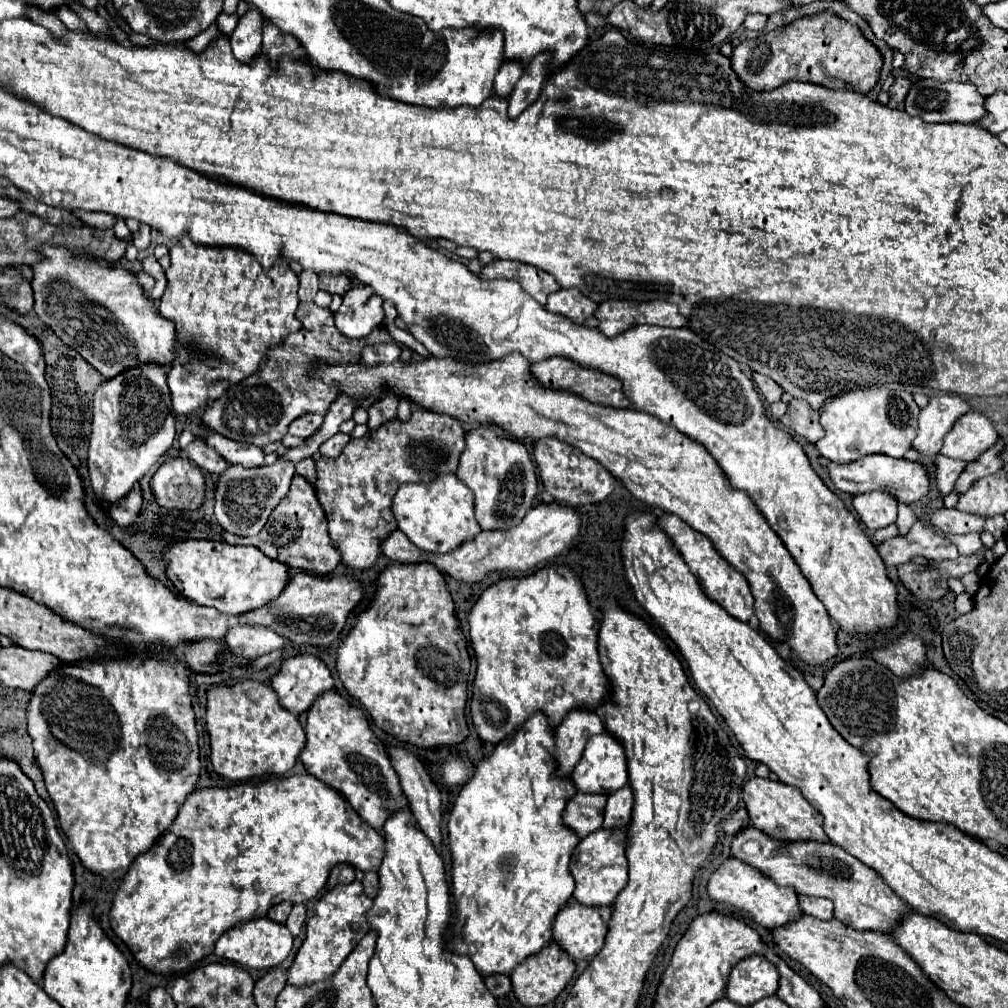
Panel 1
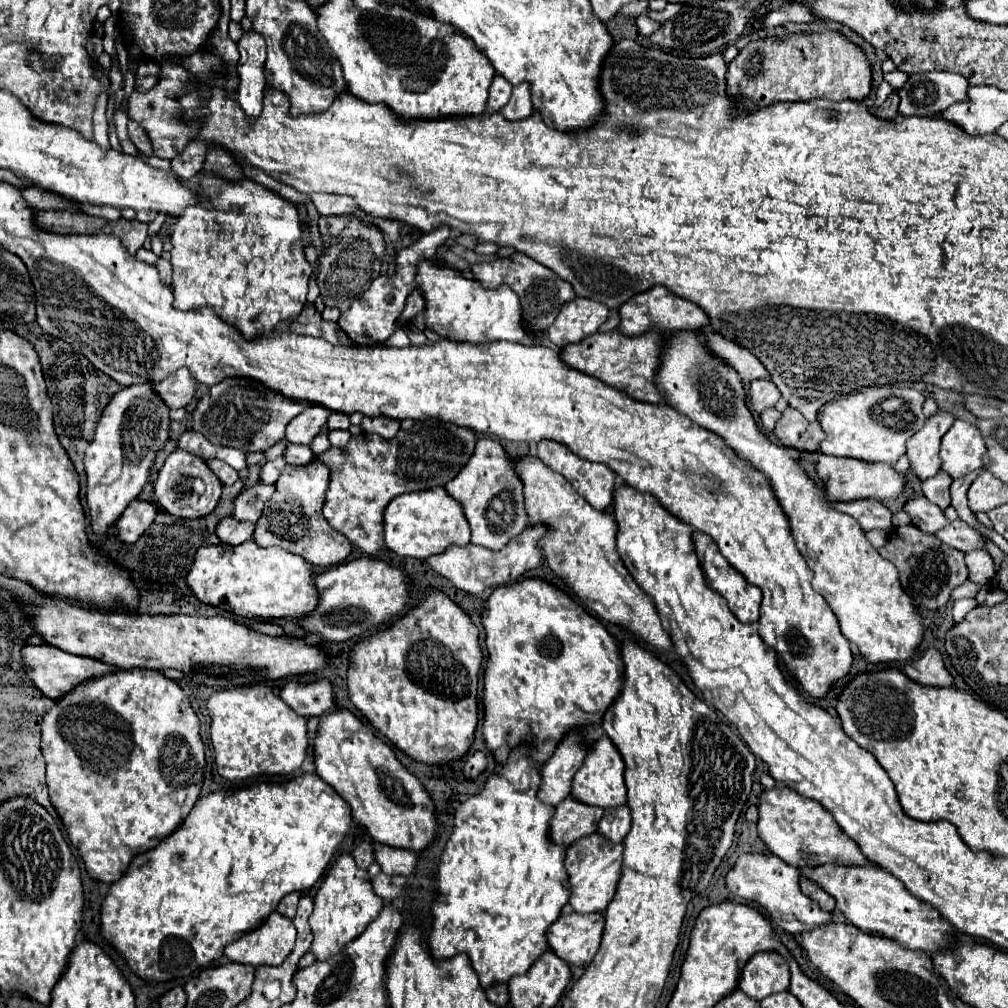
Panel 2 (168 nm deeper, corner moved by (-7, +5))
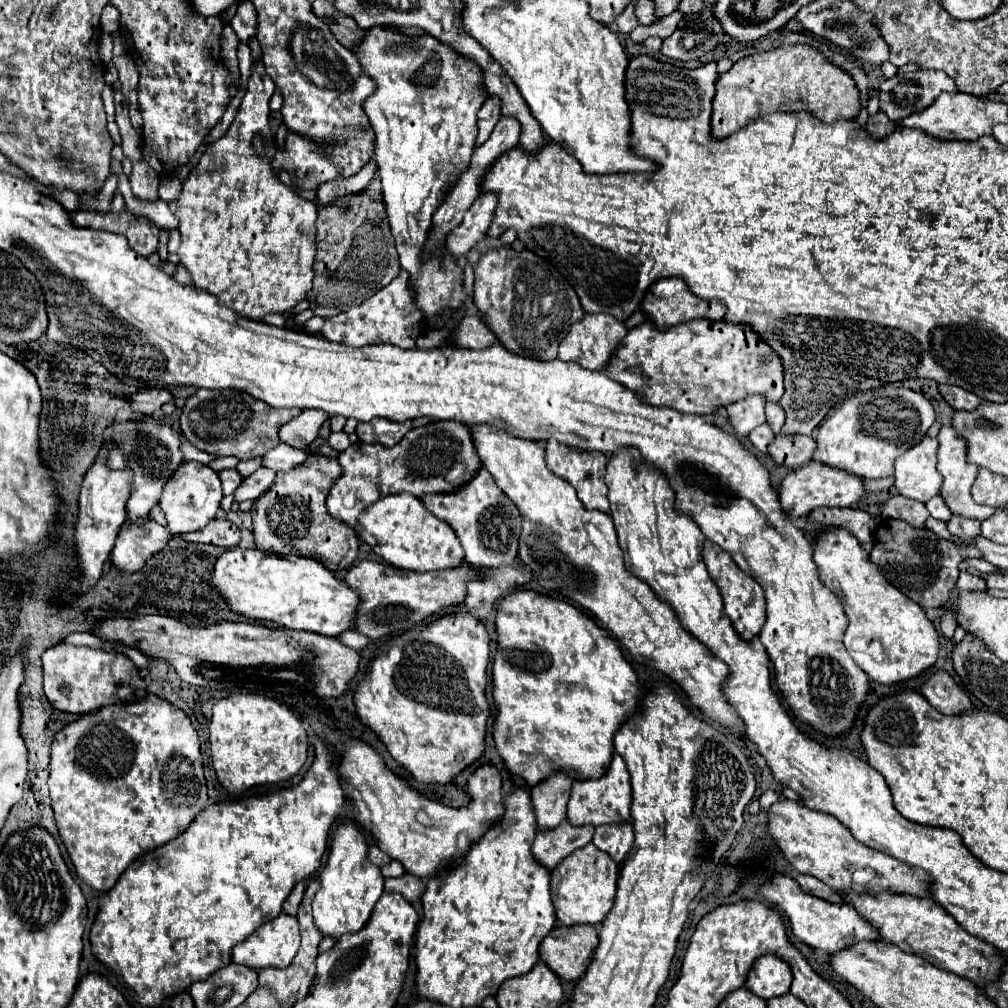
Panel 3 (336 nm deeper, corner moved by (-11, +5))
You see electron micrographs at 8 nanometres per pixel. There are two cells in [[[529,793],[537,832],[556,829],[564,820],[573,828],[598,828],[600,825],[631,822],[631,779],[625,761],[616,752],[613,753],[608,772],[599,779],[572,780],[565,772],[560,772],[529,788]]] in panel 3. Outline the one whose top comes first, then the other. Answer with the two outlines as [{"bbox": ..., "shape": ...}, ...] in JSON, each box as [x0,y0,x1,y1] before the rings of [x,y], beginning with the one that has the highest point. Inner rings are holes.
[{"bbox":[567,753,632,828],"shape":[[[613,753],[608,772],[599,779],[573,780],[569,801],[567,802],[567,822],[573,828],[598,828],[606,824],[625,824],[631,822],[632,787],[628,768],[618,753]]]},{"bbox":[529,772,573,832],"shape":[[[560,772],[529,788],[537,832],[549,832],[567,820],[567,802],[572,786],[573,780],[565,772]]]}]

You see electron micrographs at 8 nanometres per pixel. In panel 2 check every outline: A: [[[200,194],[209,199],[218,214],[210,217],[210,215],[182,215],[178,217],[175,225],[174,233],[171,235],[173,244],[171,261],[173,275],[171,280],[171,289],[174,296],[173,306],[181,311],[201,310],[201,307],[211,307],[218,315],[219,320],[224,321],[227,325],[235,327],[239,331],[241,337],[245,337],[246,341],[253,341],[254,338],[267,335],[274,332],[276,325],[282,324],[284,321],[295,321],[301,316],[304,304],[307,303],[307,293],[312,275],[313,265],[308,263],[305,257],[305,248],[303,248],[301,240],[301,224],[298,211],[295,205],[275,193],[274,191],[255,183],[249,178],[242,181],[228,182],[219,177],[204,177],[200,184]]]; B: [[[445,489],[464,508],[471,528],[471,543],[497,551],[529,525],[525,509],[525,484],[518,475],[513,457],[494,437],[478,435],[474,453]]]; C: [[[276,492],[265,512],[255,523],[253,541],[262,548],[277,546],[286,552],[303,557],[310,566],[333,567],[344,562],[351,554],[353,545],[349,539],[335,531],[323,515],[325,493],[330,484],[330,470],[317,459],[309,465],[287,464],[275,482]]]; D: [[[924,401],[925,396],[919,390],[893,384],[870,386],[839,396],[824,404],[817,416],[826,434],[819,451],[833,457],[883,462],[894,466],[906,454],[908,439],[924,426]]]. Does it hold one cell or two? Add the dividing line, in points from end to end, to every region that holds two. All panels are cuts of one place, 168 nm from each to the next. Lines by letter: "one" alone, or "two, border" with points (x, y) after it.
A: one
B: one
C: one
D: one

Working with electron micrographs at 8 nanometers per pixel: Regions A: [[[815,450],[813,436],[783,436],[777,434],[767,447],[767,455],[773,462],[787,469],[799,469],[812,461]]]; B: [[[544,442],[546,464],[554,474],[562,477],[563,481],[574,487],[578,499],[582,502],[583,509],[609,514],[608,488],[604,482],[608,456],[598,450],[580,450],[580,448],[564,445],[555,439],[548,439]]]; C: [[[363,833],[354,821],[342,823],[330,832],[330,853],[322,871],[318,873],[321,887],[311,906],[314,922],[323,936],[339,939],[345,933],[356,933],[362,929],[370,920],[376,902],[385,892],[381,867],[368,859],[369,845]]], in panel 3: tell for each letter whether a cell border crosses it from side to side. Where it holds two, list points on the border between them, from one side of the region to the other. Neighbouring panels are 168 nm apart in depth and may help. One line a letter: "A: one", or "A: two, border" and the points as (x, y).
A: one
B: one
C: one

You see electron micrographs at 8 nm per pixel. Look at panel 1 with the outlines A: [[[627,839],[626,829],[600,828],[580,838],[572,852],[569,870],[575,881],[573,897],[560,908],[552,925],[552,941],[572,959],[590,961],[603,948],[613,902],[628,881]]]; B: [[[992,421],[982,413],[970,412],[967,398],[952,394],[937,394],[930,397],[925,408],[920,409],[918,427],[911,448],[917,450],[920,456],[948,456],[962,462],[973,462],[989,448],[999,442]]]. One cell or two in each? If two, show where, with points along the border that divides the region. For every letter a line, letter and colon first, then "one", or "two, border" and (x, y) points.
A: two, border (572, 899), (574, 898), (584, 905), (608, 905), (611, 907)
B: two, border (969, 412), (963, 413), (952, 424), (942, 439), (939, 450), (940, 454)

